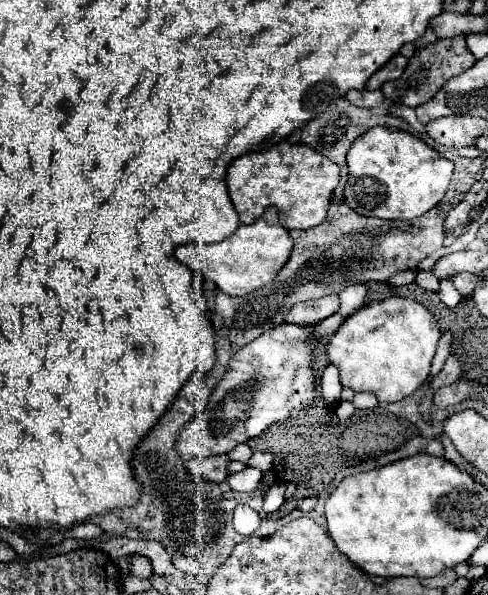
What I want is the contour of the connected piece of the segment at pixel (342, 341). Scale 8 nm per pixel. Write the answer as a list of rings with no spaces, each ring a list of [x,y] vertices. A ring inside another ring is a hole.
[[[390,297],[352,313],[328,339],[328,357],[340,369],[344,387],[372,391],[380,401],[394,403],[428,381],[438,339],[440,327],[424,305],[412,299]]]

